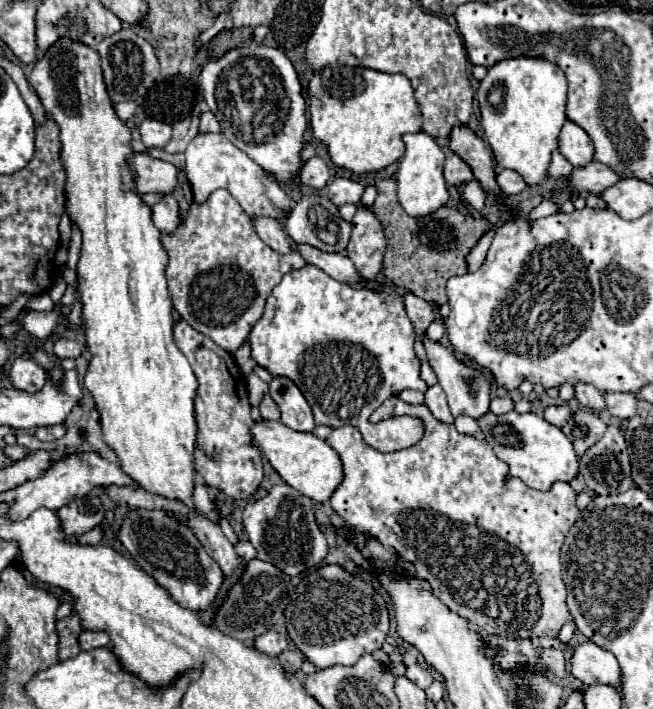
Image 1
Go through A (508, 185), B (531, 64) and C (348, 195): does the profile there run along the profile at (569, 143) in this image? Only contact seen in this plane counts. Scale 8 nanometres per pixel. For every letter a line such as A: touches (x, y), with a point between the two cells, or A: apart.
A: apart
B: touches (559, 133)
C: apart

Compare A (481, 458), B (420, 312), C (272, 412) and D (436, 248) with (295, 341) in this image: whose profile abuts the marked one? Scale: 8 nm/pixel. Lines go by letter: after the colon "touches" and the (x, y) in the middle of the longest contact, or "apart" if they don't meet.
A: touches (378, 407)
B: touches (413, 328)
C: apart
D: touches (392, 286)

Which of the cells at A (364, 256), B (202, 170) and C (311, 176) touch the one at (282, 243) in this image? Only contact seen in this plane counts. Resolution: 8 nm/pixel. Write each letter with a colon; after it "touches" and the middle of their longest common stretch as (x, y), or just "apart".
A: apart
B: touches (268, 217)
C: apart

